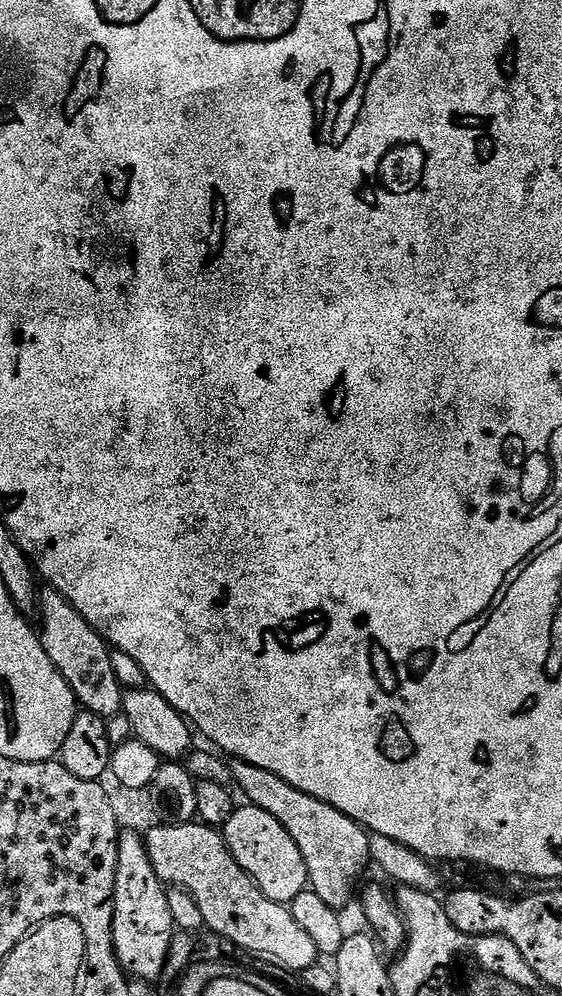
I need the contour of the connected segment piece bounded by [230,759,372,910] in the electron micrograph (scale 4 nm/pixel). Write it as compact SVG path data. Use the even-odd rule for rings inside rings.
M233 759L232 784L244 791L249 805L266 810L266 814L274 814L282 826L286 826L286 834L294 838L298 850L302 850L302 858L306 862L310 891L318 894L326 906L344 910L348 903L353 903L354 893L361 883L360 875L370 868L369 833L358 822L354 822L346 814L334 810L326 802L290 786L278 774L270 774L270 770L262 770L262 766L254 766L245 760Z

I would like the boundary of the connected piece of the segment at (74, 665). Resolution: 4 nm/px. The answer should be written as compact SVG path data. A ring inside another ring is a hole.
M47 586L39 589L36 598L36 612L40 616L38 635L50 662L66 678L70 690L76 696L77 705L83 711L93 712L105 718L119 717L122 698L126 689L114 675L113 649L92 629L90 622L74 610L74 606L62 593Z

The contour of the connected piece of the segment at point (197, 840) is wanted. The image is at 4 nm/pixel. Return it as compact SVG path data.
M160 822L157 825L157 828L146 832L144 847L148 849L148 858L158 878L163 880L165 885L189 892L194 902L198 902L198 910L202 910L205 925L209 929L212 927L218 937L236 945L237 949L245 948L256 956L265 956L266 959L273 960L278 967L289 968L295 974L301 974L317 963L318 953L314 942L304 933L302 926L294 922L291 907L266 898L262 890L258 890L258 886L244 873L242 866L234 862L234 858L228 853L228 847L224 844L223 835L217 829L199 822L190 824Z

